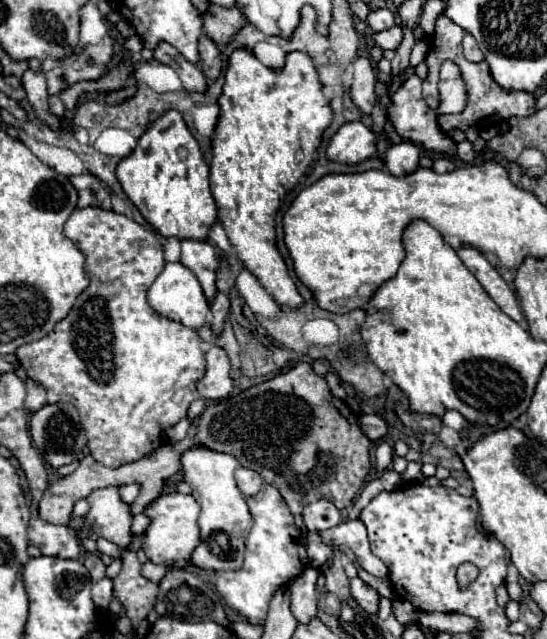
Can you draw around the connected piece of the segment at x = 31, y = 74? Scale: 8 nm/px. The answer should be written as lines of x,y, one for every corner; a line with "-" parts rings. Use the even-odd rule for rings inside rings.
28,68
22,76
22,86
26,90
26,98
32,104
36,116
46,122
50,128
58,128
60,120
50,114
48,110
48,92
46,92
46,78
42,70

